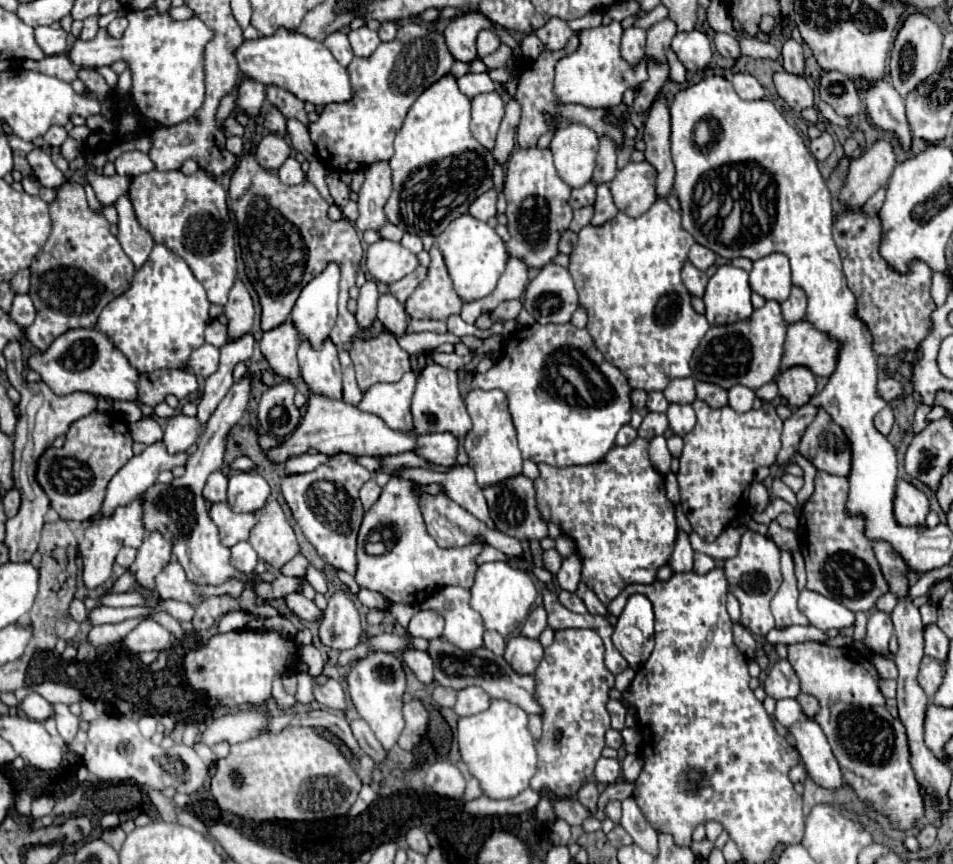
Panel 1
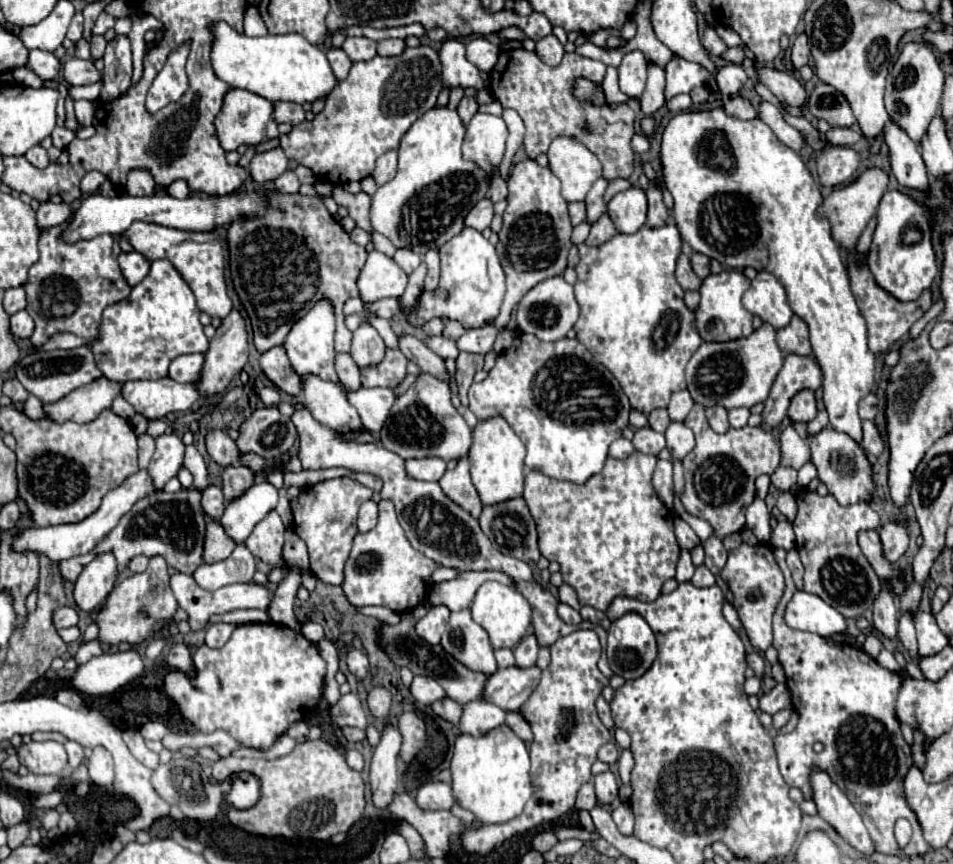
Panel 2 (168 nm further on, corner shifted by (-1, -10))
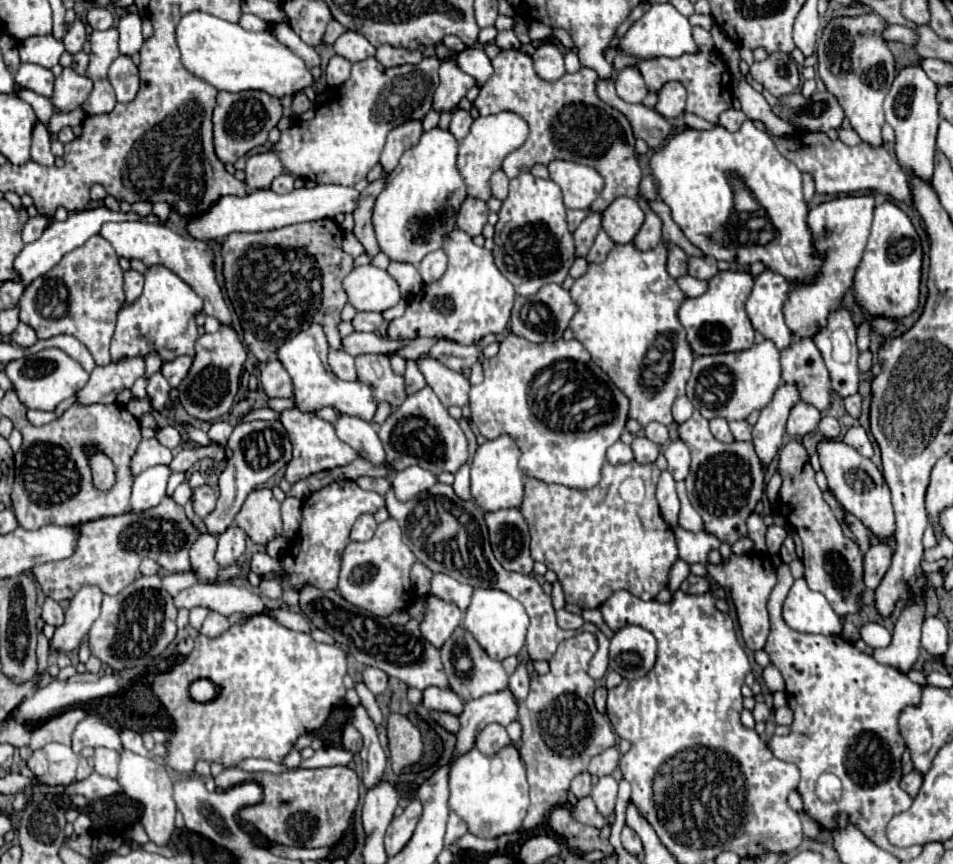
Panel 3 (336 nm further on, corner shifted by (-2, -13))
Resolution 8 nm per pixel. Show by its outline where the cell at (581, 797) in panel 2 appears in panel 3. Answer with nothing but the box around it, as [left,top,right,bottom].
[570,773,592,799]

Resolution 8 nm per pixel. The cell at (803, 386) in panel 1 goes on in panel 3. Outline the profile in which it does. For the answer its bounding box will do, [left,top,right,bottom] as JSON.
[786,401,820,437]

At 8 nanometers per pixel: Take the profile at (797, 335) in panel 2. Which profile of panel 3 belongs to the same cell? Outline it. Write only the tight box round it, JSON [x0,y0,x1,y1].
[780,337,830,409]

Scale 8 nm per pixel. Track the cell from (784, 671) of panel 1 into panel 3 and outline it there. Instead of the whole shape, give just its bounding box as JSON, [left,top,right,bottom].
[754,703,774,723]

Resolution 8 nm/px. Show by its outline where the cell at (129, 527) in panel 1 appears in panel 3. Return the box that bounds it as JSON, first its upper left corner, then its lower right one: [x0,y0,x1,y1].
[50,585,102,651]

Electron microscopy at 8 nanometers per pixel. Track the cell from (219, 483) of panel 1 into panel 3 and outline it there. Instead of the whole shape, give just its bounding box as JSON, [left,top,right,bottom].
[194,485,216,519]

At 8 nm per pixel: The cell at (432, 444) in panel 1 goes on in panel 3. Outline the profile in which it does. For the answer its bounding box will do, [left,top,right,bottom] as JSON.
[392,465,438,501]

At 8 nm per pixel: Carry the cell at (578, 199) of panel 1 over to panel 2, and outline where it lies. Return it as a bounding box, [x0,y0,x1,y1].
[569,202,587,226]

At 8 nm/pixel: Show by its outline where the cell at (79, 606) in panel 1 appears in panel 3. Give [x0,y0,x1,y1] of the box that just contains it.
[40,599,64,627]

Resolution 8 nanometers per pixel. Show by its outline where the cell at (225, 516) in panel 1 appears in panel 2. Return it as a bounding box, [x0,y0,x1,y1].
[203,522,237,564]

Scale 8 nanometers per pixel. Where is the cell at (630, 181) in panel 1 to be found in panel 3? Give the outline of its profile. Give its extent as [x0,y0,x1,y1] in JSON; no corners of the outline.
[602,197,644,243]

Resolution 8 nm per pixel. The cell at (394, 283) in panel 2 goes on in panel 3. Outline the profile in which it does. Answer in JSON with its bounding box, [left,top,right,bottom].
[344,265,400,311]

